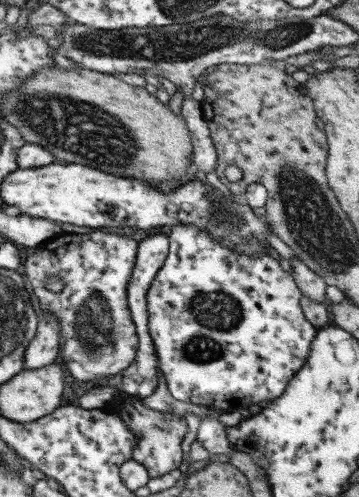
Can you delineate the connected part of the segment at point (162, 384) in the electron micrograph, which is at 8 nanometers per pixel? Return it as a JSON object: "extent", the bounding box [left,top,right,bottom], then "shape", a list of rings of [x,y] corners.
{"extent":[142,368,209,417],"shape":[[[159,368],[157,371],[159,375],[158,386],[155,391],[145,398],[142,398],[143,405],[160,412],[164,413],[193,413],[198,417],[201,417],[201,413],[208,413],[209,408],[195,403],[183,403],[183,401],[177,401],[175,397],[169,393],[168,385],[166,384],[165,376],[163,375],[162,369]]]}

